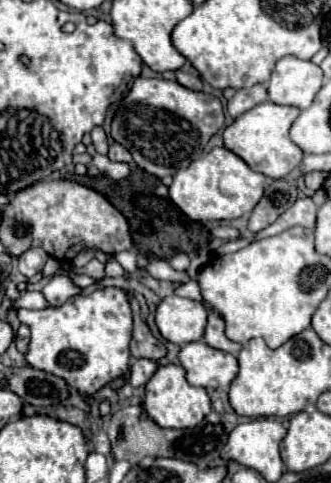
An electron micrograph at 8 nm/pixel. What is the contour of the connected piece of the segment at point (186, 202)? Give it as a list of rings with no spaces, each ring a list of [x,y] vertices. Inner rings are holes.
[[[214,148],[208,154],[194,160],[188,168],[182,168],[174,174],[174,180],[168,188],[172,202],[196,222],[216,222],[216,220],[234,220],[240,218],[258,204],[264,194],[266,176],[254,172],[238,154],[228,148]]]

